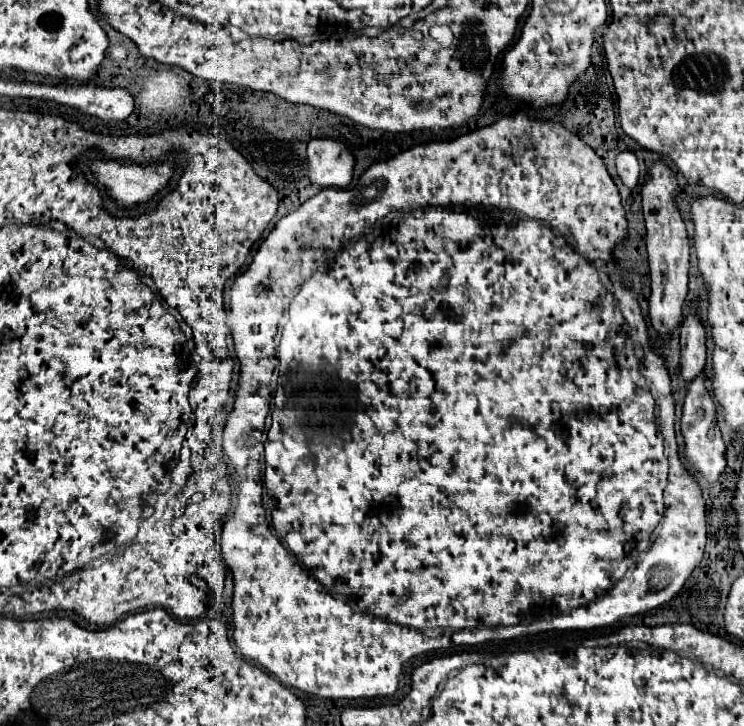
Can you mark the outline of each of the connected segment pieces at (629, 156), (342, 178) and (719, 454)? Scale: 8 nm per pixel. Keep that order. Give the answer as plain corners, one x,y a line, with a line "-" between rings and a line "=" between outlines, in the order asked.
633,152
619,153
615,159
615,168
617,168
617,174
627,188
633,189
638,185
640,165
=
315,138
307,144
307,168
311,184
345,188
353,178
353,156
341,142
=
699,376
699,380
693,380
693,384
687,386
687,398
685,398
683,416
681,416
681,434
685,440
685,458
687,458
689,466
697,474
703,476
707,486
715,484
727,466
725,444
721,440
721,432
719,432
717,420
715,420
715,402
709,396
709,392
705,390
701,376

